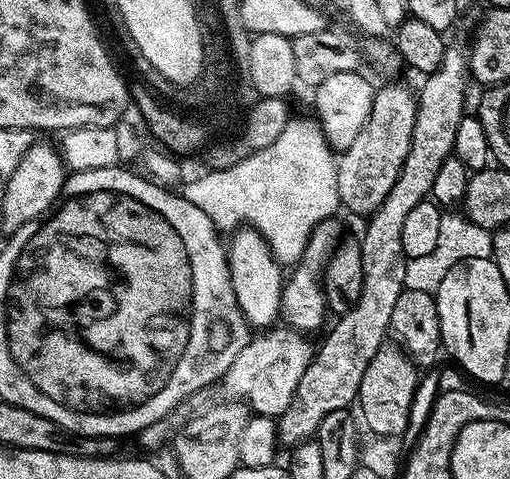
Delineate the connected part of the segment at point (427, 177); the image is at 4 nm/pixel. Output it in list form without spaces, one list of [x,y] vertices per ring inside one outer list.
[[[447,46],[444,61],[425,76],[422,83],[422,92],[417,92],[418,112],[416,125],[412,129],[412,145],[408,149],[408,157],[400,169],[400,177],[396,177],[396,185],[384,197],[384,201],[374,210],[374,214],[365,220],[366,232],[360,235],[362,248],[362,289],[360,297],[353,309],[347,315],[337,320],[338,324],[326,335],[326,340],[317,344],[314,360],[308,365],[304,377],[300,377],[300,385],[296,385],[296,393],[283,415],[277,416],[278,441],[283,448],[293,449],[307,441],[313,440],[318,433],[320,421],[328,417],[328,413],[345,411],[357,400],[360,389],[360,377],[364,377],[364,369],[368,369],[368,361],[376,357],[376,353],[387,342],[392,309],[400,293],[408,286],[406,280],[406,266],[408,260],[404,253],[404,220],[408,213],[416,209],[416,205],[424,202],[430,195],[432,183],[436,181],[436,173],[440,173],[440,165],[454,154],[456,129],[460,125],[466,107],[466,79],[468,83],[468,51],[465,46]]]

